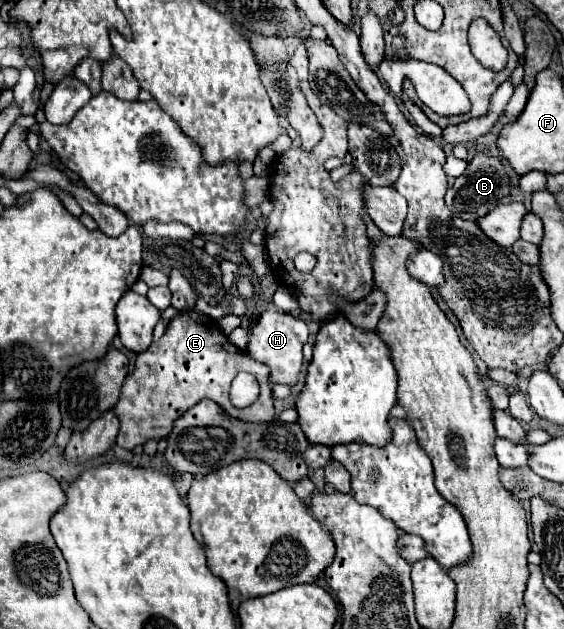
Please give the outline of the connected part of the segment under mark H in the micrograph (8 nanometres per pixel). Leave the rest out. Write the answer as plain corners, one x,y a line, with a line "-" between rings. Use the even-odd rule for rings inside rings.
265,310
251,332
249,356
253,356
259,362
265,362
271,368
273,378
281,378
279,382
293,386
297,384
297,376
301,370
301,362
303,362
301,348
305,342
307,342
307,324
303,320
277,310

